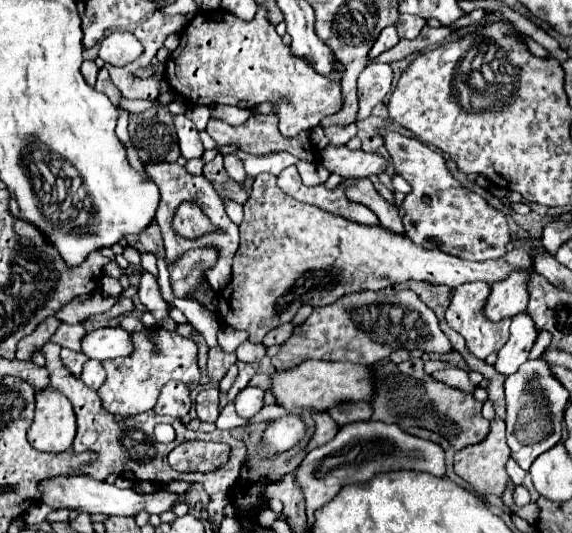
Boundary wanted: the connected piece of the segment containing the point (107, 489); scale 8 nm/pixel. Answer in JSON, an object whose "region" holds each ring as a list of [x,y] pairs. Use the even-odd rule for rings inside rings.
{"region":[[[77,475],[77,477],[53,477],[41,483],[43,491],[43,503],[57,507],[57,509],[75,509],[79,513],[107,513],[107,515],[125,515],[133,517],[141,511],[147,511],[149,515],[165,513],[171,511],[177,501],[185,501],[187,493],[169,493],[165,489],[157,489],[153,493],[137,493],[133,489],[117,489],[115,485],[109,485],[107,481],[97,481],[87,475]]]}

